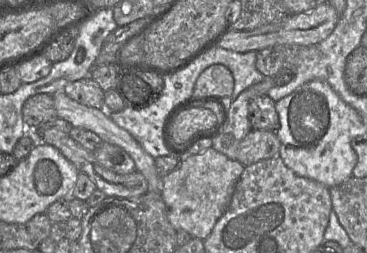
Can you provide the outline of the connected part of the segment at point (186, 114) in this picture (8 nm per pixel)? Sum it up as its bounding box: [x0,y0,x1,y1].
[170,108,217,145]

